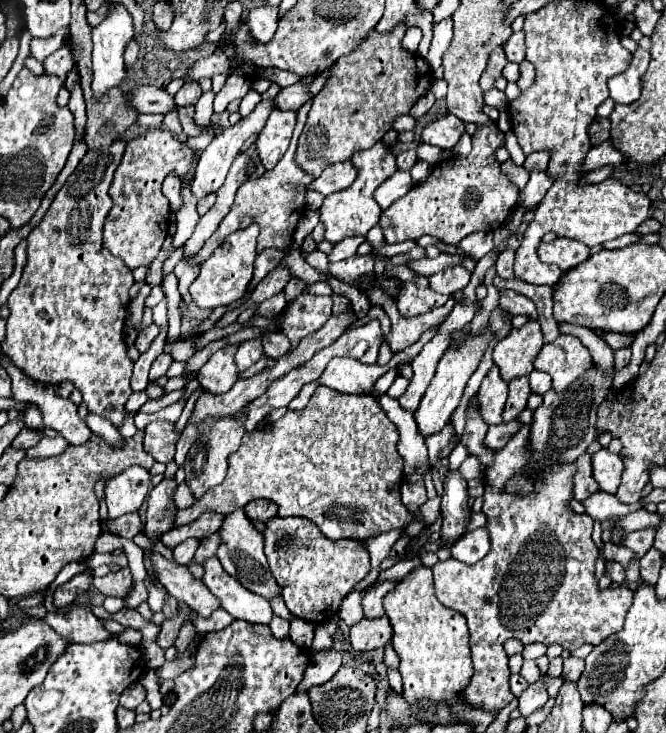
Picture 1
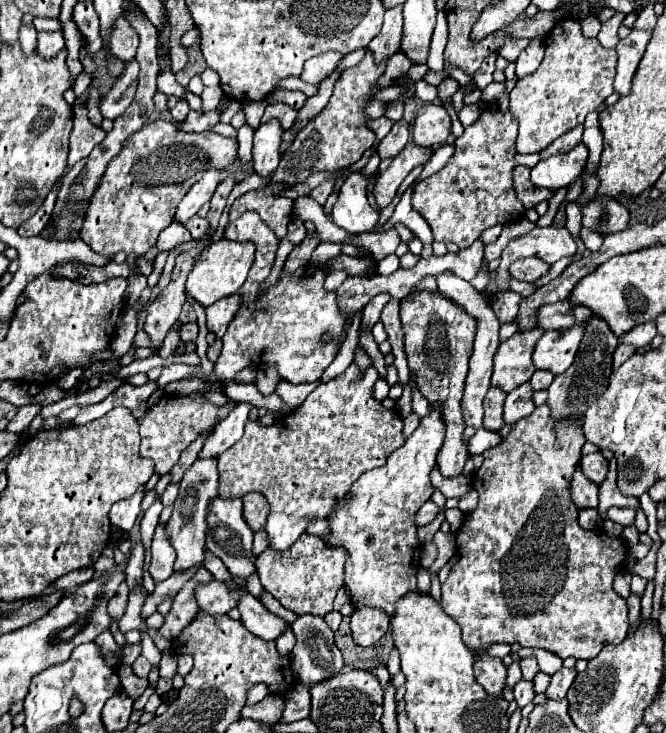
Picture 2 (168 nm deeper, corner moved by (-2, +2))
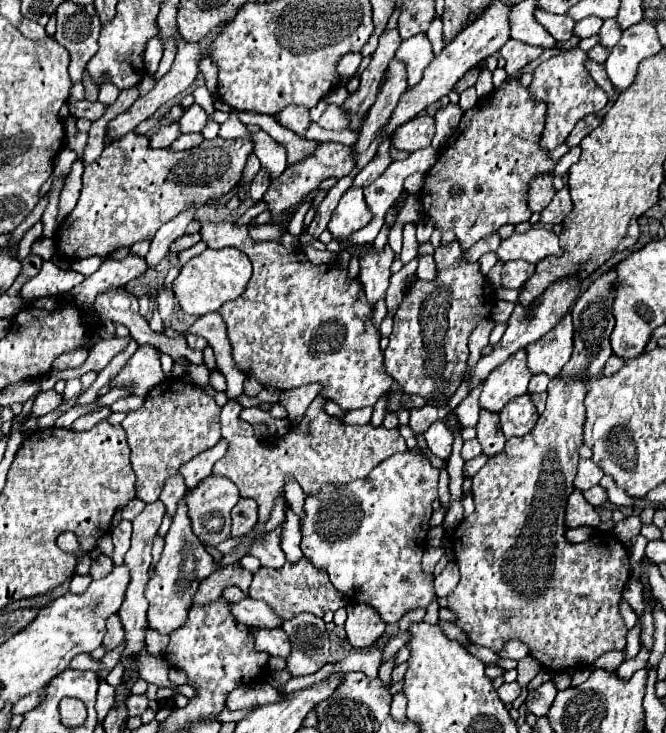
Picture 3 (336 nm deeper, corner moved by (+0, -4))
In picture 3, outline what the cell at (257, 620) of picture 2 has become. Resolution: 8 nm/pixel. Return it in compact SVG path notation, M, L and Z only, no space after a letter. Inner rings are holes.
M254 629L256 635L256 649L266 651L270 657L282 657L288 659L292 645L288 643L288 635L284 635L282 629Z

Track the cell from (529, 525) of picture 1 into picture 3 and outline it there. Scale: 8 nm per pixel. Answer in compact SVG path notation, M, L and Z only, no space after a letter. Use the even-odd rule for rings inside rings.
M554 377L548 383L548 401L544 413L538 417L534 429L526 433L524 437L512 437L506 441L506 447L500 455L494 455L486 461L486 465L472 477L472 497L476 503L476 511L466 517L452 533L452 549L454 549L454 561L460 569L460 581L456 589L448 595L448 609L458 615L458 627L468 635L472 643L478 643L482 647L490 647L492 651L500 651L508 639L520 639L530 647L530 655L542 663L548 671L568 671L572 669L584 669L590 667L600 655L606 651L624 651L626 649L626 633L628 627L620 615L620 601L626 581L630 579L630 563L628 563L628 549L624 543L620 543L612 533L596 535L584 543L568 543L564 537L564 511L566 511L566 499L574 491L574 477L578 467L578 447L582 445L582 427L586 421L584 413L584 395L586 395L586 381L582 377Z

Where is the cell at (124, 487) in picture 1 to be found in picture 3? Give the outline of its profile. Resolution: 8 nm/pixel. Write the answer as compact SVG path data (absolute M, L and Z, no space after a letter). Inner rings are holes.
M122 519L120 525L112 531L112 543L114 543L114 551L110 555L110 559L114 561L114 565L122 565L124 563L124 553L130 549L130 533L132 533L132 523Z

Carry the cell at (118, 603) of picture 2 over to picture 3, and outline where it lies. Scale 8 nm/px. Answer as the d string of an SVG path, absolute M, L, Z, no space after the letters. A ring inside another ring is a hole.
M112 615L108 619L108 631L104 635L104 641L102 641L102 647L106 647L106 651L112 651L116 649L124 639L124 631L120 627L120 617L118 615Z

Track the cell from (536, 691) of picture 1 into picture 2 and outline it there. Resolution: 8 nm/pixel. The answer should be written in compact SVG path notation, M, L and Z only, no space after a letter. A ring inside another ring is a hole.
M520 681L520 683L516 683L516 687L514 687L514 699L516 699L516 703L518 703L518 707L522 709L524 705L528 705L528 703L532 703L532 699L534 699L534 683L532 681Z

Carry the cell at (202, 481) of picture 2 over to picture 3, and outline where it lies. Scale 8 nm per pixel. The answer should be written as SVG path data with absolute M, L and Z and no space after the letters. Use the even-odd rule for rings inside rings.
M180 501L180 507L172 519L170 531L166 535L166 547L162 551L162 559L156 565L154 575L150 577L146 585L146 599L150 603L148 607L148 629L154 629L162 635L170 635L178 627L186 623L188 611L192 607L192 597L198 589L198 585L216 571L218 567L212 567L212 555L204 549L202 541L194 535L186 503Z

